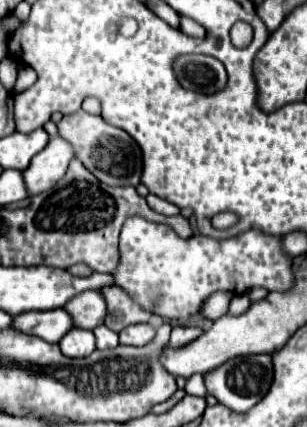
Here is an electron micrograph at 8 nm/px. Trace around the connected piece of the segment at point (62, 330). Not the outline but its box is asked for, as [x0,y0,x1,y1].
[16,311,74,343]

